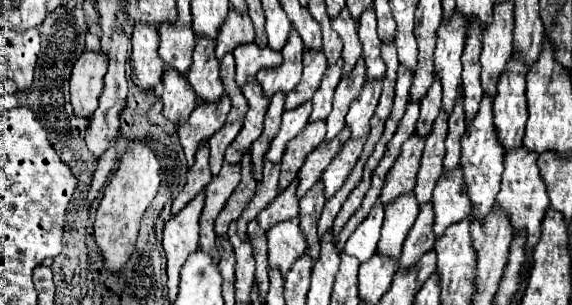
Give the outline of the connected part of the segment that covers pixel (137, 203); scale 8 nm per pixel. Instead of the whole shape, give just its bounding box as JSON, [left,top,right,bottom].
[95,141,161,271]

